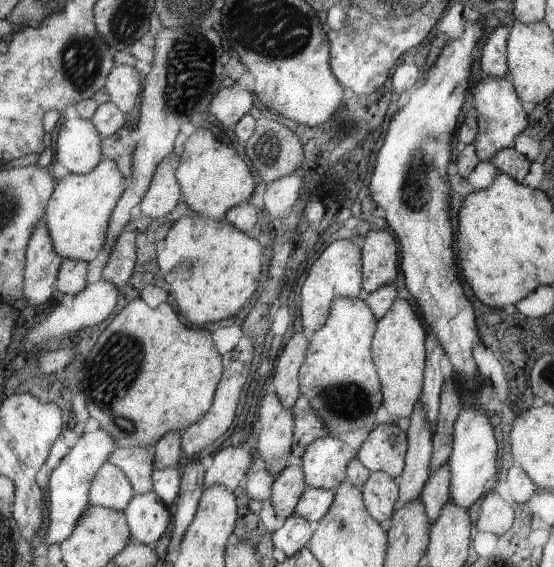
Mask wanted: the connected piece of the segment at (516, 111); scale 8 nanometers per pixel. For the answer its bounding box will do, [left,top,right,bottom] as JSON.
[471,27,527,161]

